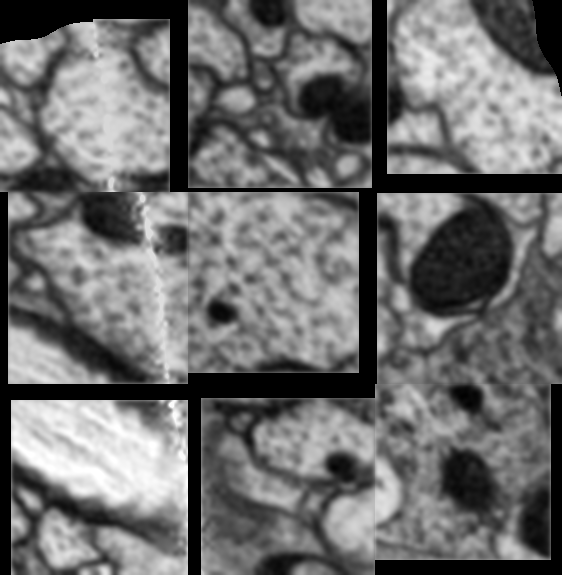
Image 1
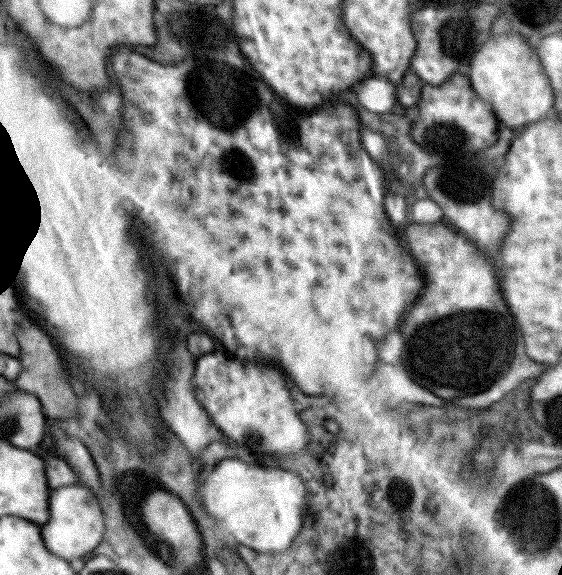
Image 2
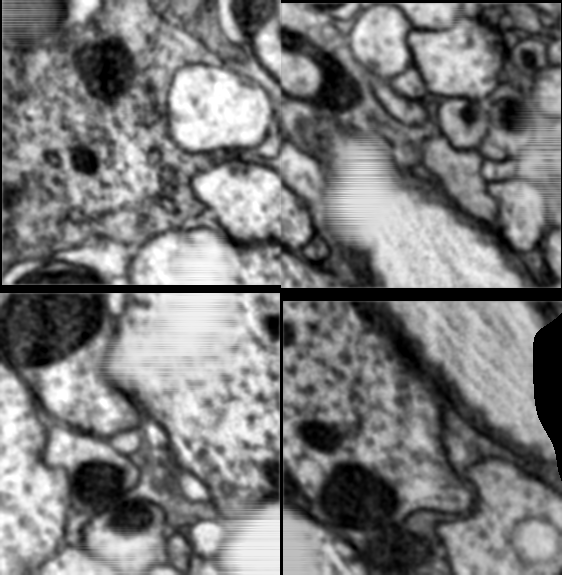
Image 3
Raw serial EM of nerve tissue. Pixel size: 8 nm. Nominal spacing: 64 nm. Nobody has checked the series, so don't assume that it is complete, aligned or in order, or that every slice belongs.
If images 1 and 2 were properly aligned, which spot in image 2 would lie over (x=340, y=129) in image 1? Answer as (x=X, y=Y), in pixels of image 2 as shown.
(x=441, y=179)

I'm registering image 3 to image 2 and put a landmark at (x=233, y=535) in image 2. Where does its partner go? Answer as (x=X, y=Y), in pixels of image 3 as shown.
(x=230, y=72)

